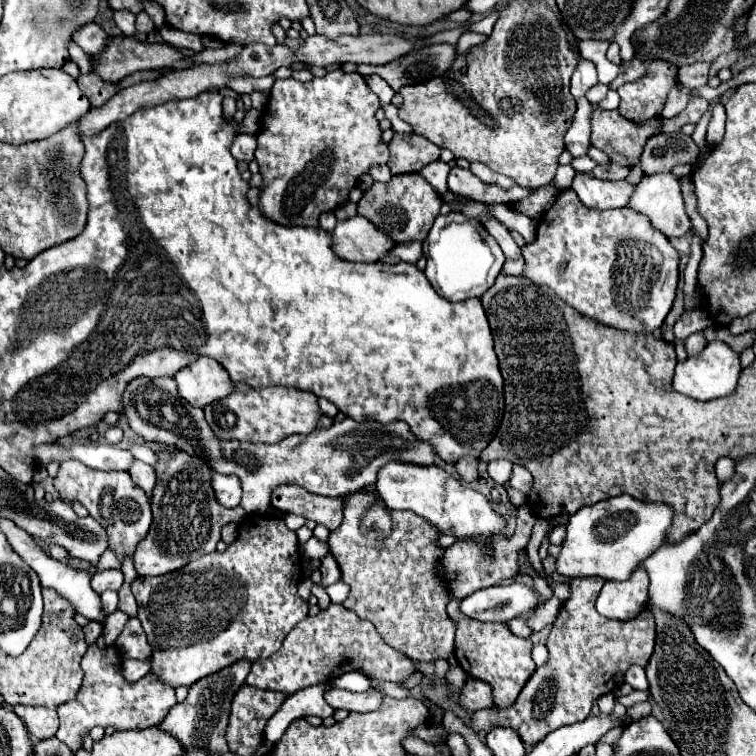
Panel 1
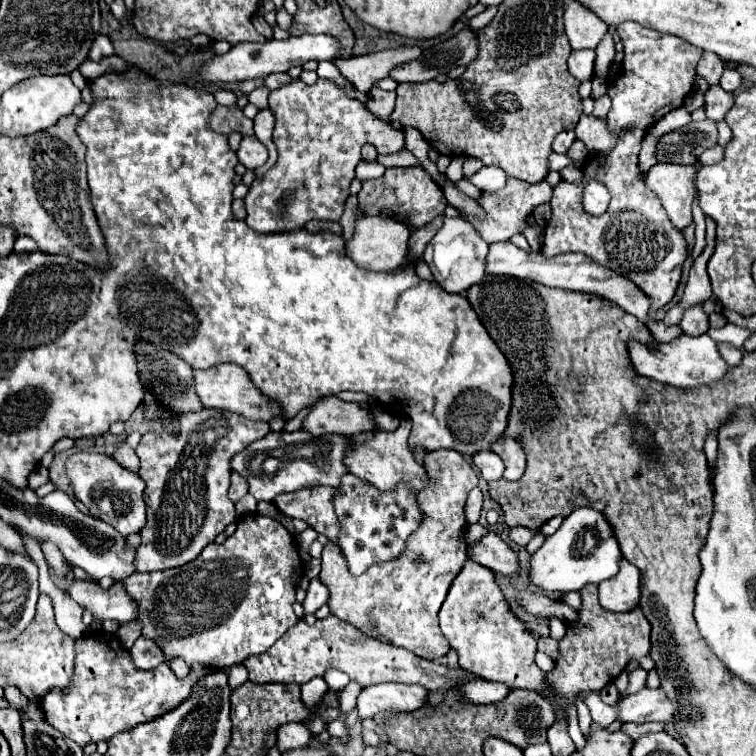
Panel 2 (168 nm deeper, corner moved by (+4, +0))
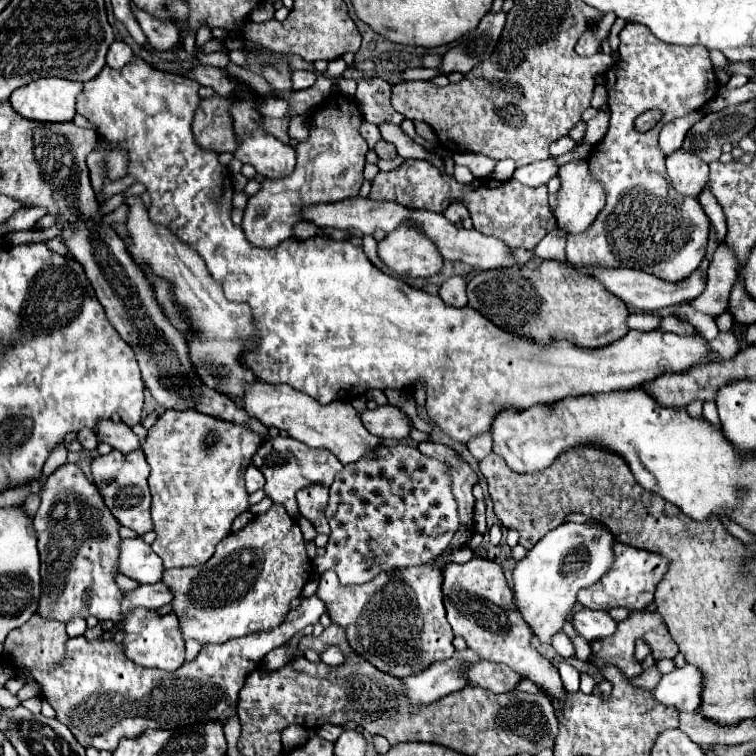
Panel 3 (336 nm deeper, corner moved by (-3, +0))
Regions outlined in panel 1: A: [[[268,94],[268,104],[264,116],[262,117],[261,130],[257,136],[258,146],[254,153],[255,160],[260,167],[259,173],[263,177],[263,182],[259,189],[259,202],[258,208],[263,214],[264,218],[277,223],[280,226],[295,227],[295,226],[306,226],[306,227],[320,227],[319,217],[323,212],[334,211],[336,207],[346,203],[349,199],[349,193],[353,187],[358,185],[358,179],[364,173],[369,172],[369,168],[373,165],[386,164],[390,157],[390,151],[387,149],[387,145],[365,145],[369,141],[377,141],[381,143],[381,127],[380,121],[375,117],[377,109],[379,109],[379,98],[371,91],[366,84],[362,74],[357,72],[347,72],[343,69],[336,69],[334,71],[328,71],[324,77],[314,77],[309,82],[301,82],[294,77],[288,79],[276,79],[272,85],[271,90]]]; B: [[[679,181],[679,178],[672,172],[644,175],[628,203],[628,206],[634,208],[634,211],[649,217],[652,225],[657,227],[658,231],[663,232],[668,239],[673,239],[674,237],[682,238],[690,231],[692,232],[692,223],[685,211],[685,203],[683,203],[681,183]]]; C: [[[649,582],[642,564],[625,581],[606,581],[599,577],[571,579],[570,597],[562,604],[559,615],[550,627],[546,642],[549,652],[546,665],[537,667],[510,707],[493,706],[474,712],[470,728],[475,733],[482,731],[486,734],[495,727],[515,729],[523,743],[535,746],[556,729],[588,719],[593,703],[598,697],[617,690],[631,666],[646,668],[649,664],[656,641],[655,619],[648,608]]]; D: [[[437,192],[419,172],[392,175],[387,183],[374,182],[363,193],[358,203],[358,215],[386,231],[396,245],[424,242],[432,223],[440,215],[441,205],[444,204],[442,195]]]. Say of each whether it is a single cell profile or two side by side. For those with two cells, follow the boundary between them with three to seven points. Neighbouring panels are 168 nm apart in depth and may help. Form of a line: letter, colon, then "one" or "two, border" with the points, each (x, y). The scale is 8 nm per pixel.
A: one
B: one
C: two, border (606, 581), (595, 601), (596, 609), (604, 616), (626, 620), (647, 608)
D: one

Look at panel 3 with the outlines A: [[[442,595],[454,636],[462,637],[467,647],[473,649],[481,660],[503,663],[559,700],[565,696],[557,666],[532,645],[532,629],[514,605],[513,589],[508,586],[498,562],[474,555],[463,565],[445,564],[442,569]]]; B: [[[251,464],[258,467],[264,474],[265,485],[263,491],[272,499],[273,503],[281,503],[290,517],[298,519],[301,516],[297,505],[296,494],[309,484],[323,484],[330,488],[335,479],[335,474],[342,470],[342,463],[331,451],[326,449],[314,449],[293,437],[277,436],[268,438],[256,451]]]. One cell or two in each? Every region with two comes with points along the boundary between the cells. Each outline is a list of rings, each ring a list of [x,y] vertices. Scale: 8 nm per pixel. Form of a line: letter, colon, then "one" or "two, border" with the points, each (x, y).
A: one
B: one

